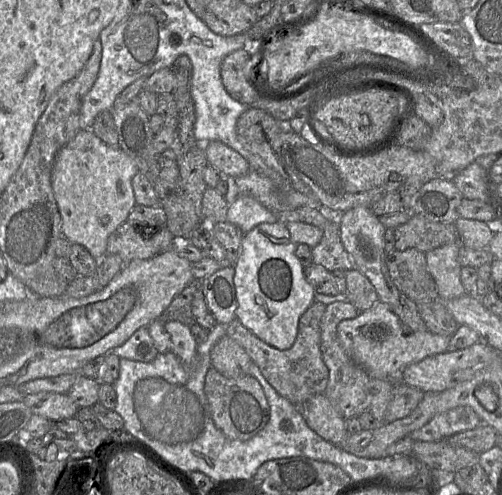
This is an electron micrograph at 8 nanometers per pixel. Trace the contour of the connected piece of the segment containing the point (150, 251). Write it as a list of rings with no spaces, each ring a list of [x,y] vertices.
[[[126,221],[109,236],[107,254],[119,255],[125,263],[135,259],[150,259],[173,247],[175,237],[168,228],[164,226],[159,230],[145,236],[145,232],[149,231]]]

